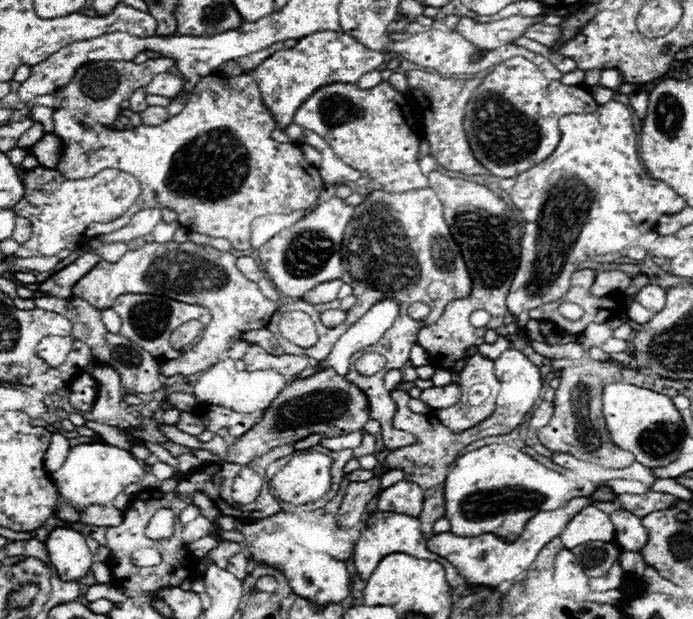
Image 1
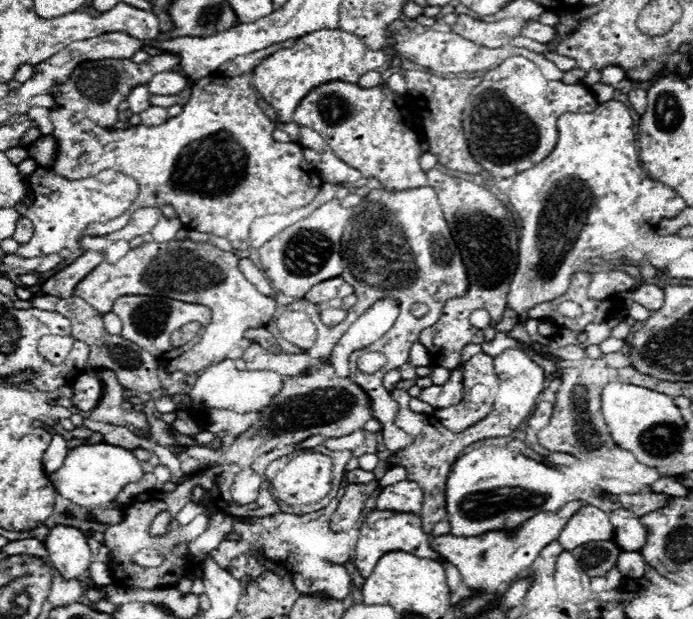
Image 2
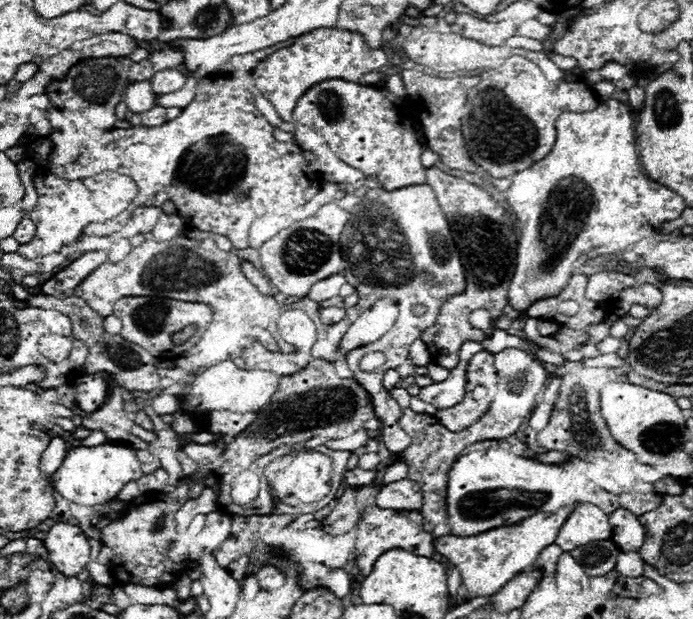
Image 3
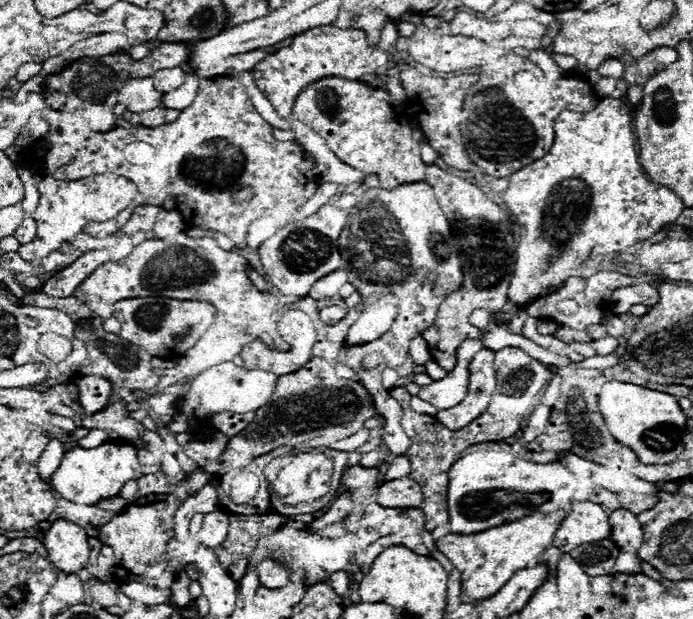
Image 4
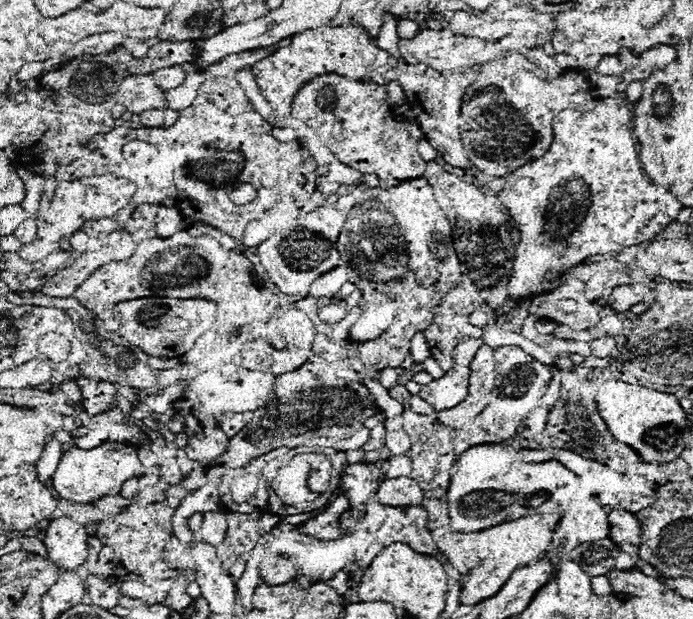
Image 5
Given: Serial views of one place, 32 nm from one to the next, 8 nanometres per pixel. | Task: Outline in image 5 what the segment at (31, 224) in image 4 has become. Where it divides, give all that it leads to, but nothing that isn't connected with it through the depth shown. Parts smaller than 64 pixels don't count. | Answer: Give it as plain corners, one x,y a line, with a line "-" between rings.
26,218
26,220
20,224
20,230
14,232
14,236
16,236
22,244
30,244
30,242
34,242
36,232
38,232
38,222
36,222
36,218

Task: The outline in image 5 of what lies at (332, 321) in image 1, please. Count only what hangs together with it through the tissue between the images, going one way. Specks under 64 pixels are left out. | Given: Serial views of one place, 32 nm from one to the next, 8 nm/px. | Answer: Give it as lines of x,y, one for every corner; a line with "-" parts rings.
330,304
330,306
322,306
320,308
320,320
324,324
330,324
332,326
332,324
340,322
344,316
346,316
344,304

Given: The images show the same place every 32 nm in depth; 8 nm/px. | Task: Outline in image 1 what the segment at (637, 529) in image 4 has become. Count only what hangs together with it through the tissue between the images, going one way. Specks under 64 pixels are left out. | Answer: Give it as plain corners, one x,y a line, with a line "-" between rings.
616,510
610,514
610,520
616,530
614,540
624,552
638,552
640,548
644,548
648,534
638,516
628,510

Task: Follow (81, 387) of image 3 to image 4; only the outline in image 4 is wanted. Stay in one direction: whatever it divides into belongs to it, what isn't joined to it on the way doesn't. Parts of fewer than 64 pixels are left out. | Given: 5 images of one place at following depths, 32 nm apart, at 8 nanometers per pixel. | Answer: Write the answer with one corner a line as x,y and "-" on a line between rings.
78,376
74,384
78,390
78,402
88,416
102,410
108,404
108,398
112,396
112,384
104,378

